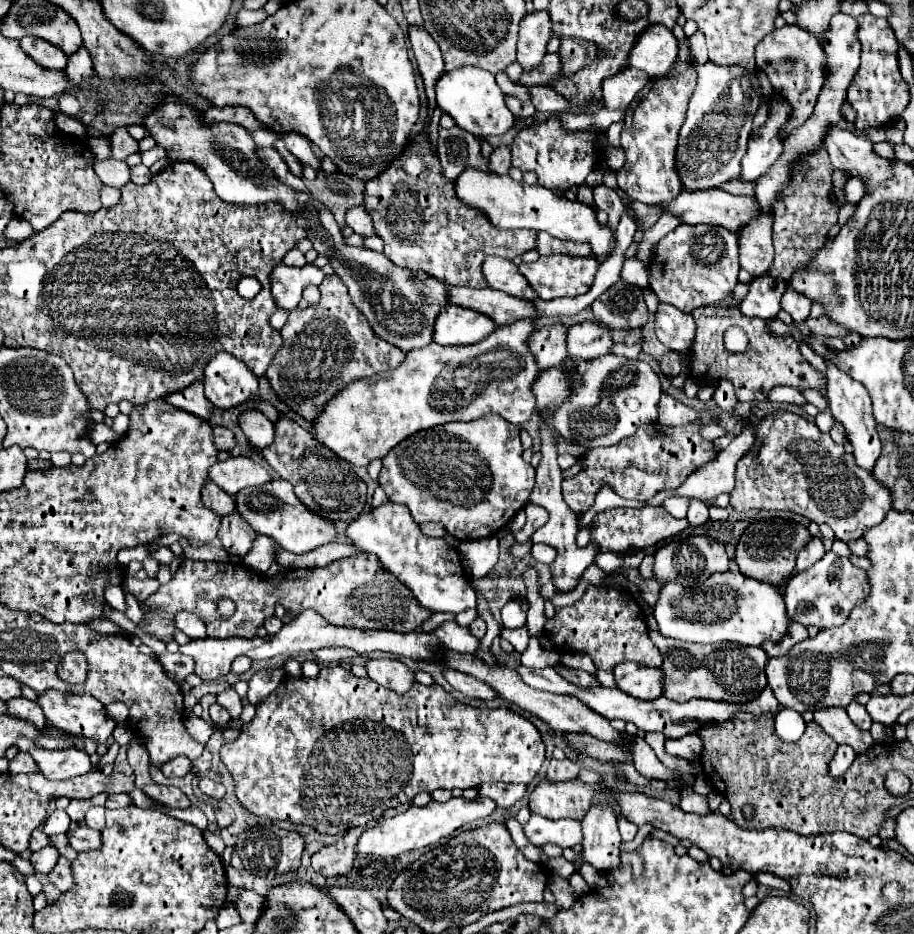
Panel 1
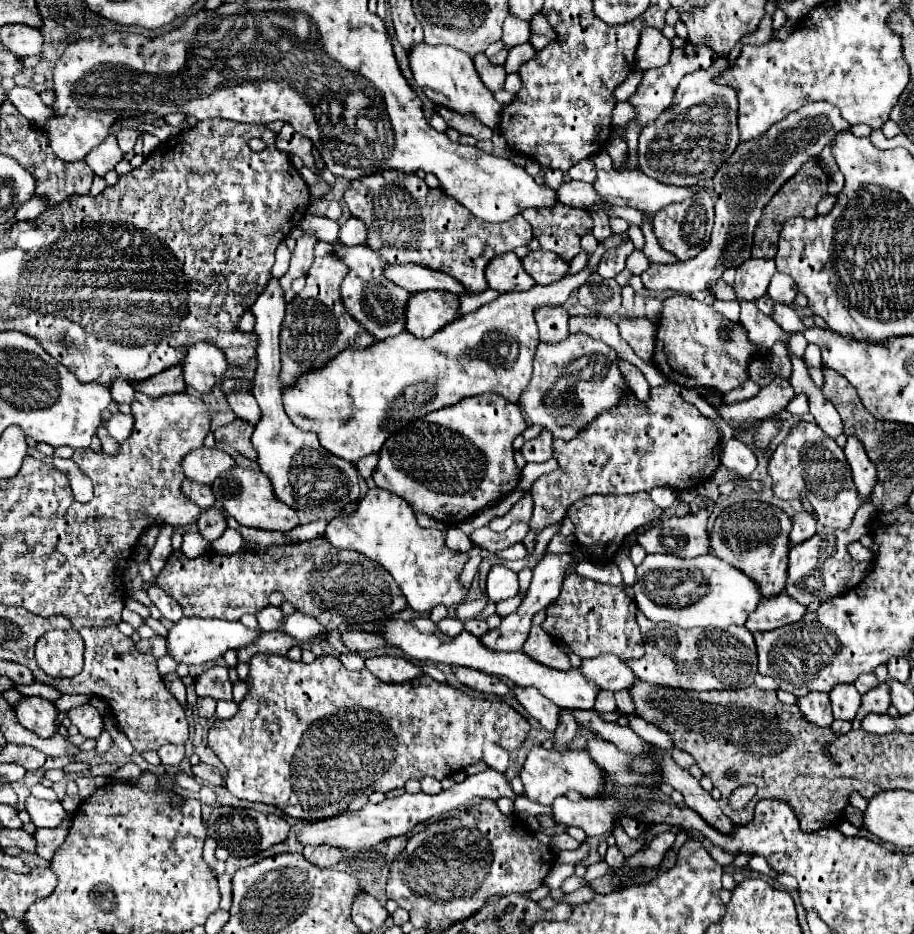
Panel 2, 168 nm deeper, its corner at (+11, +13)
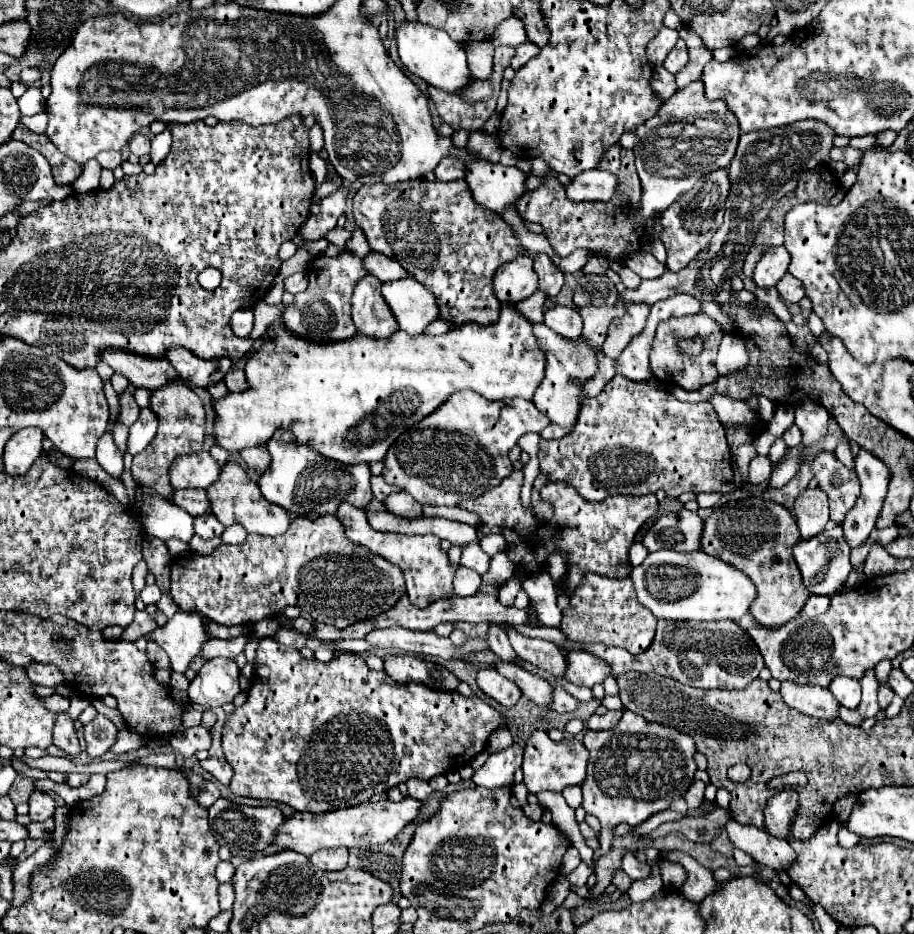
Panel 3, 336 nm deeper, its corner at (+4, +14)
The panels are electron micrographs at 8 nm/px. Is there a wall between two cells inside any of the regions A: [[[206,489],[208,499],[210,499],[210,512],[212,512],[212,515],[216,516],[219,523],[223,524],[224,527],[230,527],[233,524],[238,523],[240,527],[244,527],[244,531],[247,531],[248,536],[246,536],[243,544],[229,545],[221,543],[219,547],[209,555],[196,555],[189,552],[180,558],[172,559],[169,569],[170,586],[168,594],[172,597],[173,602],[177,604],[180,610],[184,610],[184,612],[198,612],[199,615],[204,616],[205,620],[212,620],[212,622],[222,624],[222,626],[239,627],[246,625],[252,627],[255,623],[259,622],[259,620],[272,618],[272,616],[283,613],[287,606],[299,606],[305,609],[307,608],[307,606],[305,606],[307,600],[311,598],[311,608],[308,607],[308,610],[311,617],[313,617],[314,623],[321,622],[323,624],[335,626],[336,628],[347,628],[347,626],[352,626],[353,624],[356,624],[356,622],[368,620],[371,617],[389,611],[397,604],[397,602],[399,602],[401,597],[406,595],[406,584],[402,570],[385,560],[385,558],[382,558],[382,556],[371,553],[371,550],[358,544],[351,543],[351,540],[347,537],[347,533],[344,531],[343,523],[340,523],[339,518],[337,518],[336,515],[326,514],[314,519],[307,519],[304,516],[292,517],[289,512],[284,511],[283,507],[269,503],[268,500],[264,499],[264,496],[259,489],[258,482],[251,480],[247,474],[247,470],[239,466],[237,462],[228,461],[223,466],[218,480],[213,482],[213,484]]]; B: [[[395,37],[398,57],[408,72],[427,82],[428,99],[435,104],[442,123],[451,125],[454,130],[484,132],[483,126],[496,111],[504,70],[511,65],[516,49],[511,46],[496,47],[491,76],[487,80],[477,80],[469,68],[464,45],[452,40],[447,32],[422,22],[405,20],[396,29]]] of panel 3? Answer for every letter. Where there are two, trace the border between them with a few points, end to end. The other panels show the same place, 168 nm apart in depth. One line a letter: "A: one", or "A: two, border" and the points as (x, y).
A: two, border (292, 517), (288, 528), (278, 535), (248, 533)
B: two, border (473, 78), (465, 87), (456, 92), (445, 91), (432, 86), (429, 87)

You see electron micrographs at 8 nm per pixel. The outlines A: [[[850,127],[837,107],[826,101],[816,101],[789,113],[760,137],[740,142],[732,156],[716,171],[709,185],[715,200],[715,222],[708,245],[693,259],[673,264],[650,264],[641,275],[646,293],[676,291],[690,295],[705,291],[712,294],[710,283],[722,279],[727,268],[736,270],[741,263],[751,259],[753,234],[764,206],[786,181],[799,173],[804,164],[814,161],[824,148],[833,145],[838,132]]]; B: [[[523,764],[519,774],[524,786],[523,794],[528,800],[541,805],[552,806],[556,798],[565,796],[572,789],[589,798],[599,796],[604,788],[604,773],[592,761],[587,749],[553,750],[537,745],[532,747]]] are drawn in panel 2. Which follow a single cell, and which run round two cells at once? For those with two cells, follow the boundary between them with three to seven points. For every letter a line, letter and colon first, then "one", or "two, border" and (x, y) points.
A: one
B: one

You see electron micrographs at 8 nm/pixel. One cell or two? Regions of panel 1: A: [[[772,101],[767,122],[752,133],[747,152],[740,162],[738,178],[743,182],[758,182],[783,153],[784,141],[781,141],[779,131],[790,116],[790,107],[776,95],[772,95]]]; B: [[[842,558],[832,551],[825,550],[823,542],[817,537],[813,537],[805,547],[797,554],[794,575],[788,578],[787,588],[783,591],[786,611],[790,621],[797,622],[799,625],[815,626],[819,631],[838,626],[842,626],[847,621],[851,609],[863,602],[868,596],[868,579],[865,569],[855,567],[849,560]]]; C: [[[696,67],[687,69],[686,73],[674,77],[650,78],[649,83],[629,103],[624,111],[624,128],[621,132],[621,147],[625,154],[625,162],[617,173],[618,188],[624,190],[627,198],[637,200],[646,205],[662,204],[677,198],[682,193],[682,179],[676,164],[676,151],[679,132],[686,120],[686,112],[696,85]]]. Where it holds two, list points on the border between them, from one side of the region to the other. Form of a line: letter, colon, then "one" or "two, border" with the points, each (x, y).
A: one
B: two, border (826, 552), (802, 572), (794, 574)
C: one

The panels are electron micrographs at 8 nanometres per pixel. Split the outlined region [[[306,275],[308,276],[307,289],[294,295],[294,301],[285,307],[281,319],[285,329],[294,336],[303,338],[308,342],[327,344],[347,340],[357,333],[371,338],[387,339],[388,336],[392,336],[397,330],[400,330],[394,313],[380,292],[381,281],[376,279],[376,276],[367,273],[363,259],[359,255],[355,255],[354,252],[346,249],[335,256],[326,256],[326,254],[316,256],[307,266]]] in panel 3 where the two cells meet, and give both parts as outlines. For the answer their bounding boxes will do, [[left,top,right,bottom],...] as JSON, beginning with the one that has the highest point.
[[282,249,366,344],[351,273,400,339]]

